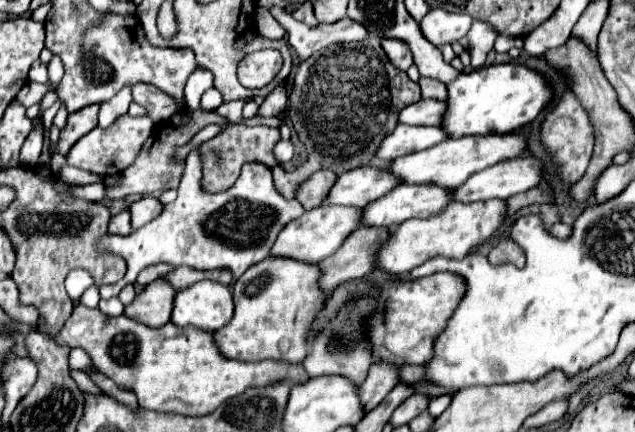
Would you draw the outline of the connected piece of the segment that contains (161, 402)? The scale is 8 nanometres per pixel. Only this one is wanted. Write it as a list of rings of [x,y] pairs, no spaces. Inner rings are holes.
[[[83,304],[73,308],[65,328],[61,328],[59,340],[69,348],[83,348],[99,372],[109,376],[119,388],[135,392],[141,408],[163,414],[205,416],[247,388],[265,388],[265,384],[277,384],[281,380],[291,380],[293,384],[309,380],[301,364],[277,360],[241,362],[225,358],[211,332],[177,328],[173,322],[161,328],[149,328],[127,316],[111,318]]]

